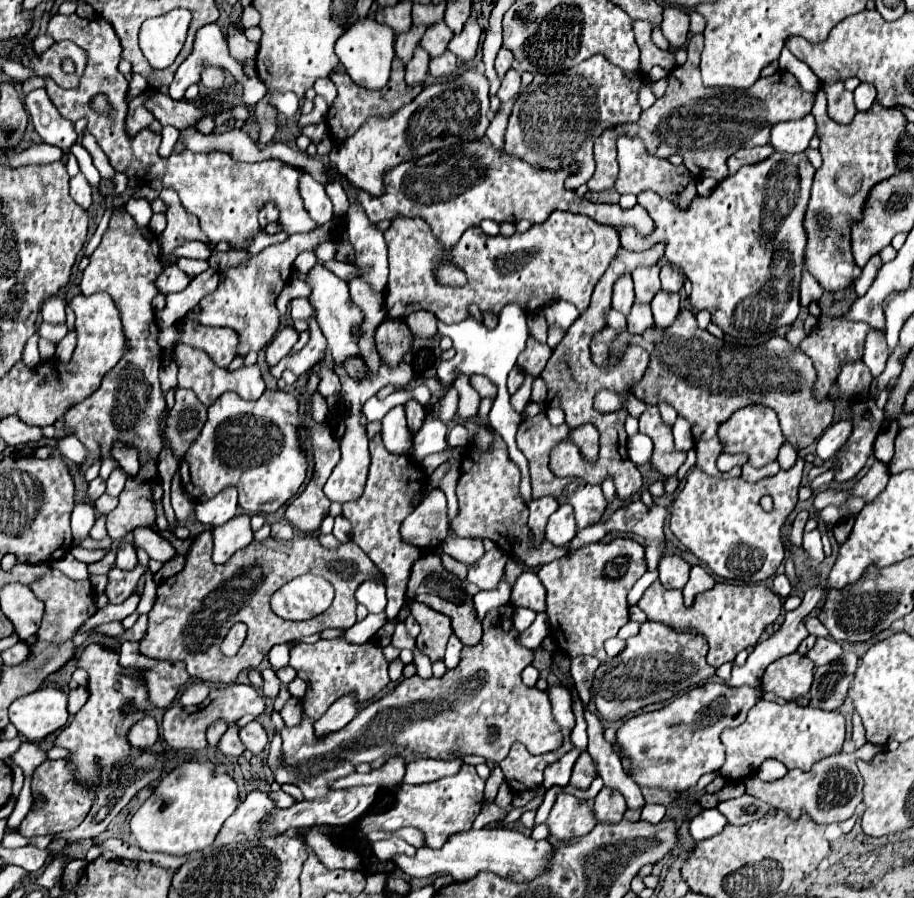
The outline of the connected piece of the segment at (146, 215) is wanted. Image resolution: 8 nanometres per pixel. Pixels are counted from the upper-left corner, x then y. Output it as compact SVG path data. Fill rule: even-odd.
M131 198L131 200L127 202L125 210L127 210L127 212L131 214L131 218L135 218L137 224L141 224L141 226L147 226L149 220L151 220L151 206L149 206L149 202L145 202L145 200L135 200L135 198Z

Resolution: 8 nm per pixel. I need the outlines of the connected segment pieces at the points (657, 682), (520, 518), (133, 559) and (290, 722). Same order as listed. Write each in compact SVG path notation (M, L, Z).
M645 622L637 636L629 638L627 648L613 660L603 662L593 680L595 706L601 712L601 718L607 722L623 720L627 714L633 714L647 706L647 688L649 704L669 700L687 688L699 684L705 678L715 676L705 660L707 642L699 632L693 630L675 630L661 622Z
M495 434L495 440L487 452L479 450L475 446L475 452L465 452L461 458L461 476L457 486L457 498L459 498L459 514L453 520L451 530L461 538L479 538L479 540L493 540L501 550L505 550L509 556L523 556L523 562L527 568L549 564L557 558L567 556L567 546L551 546L551 542L541 542L537 548L529 542L529 526L527 526L527 504L523 502L519 494L519 482L521 482L521 470L519 466L509 458L507 444L499 434Z
M121 542L117 546L117 560L115 566L119 566L121 570L131 570L131 566L137 564L137 554L131 542Z
M293 696L285 702L285 706L279 712L283 722L285 722L285 726L297 726L299 720L303 720L303 710L301 708L303 708L301 702L297 698L293 698Z

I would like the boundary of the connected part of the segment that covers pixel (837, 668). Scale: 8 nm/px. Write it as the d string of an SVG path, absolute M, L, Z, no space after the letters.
M843 652L835 662L815 668L815 680L809 692L809 706L821 710L837 710L847 698L847 690L857 664L859 656L855 652Z

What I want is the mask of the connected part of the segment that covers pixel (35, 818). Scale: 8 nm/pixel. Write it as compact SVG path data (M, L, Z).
M45 760L33 774L31 790L33 799L38 795L43 796L43 804L36 809L32 806L20 824L19 832L27 838L57 834L57 832L65 832L79 826L95 800L95 792L85 788L75 778L75 768L67 760Z

